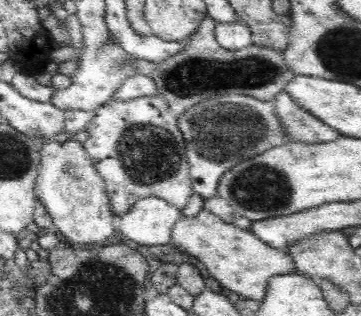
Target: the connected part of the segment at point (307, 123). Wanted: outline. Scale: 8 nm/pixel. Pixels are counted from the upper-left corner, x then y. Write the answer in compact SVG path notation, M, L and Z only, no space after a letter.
M287 89L279 91L272 100L275 119L283 128L285 141L304 144L326 144L335 141L341 134L326 122L313 116L311 112L299 106L293 94Z

